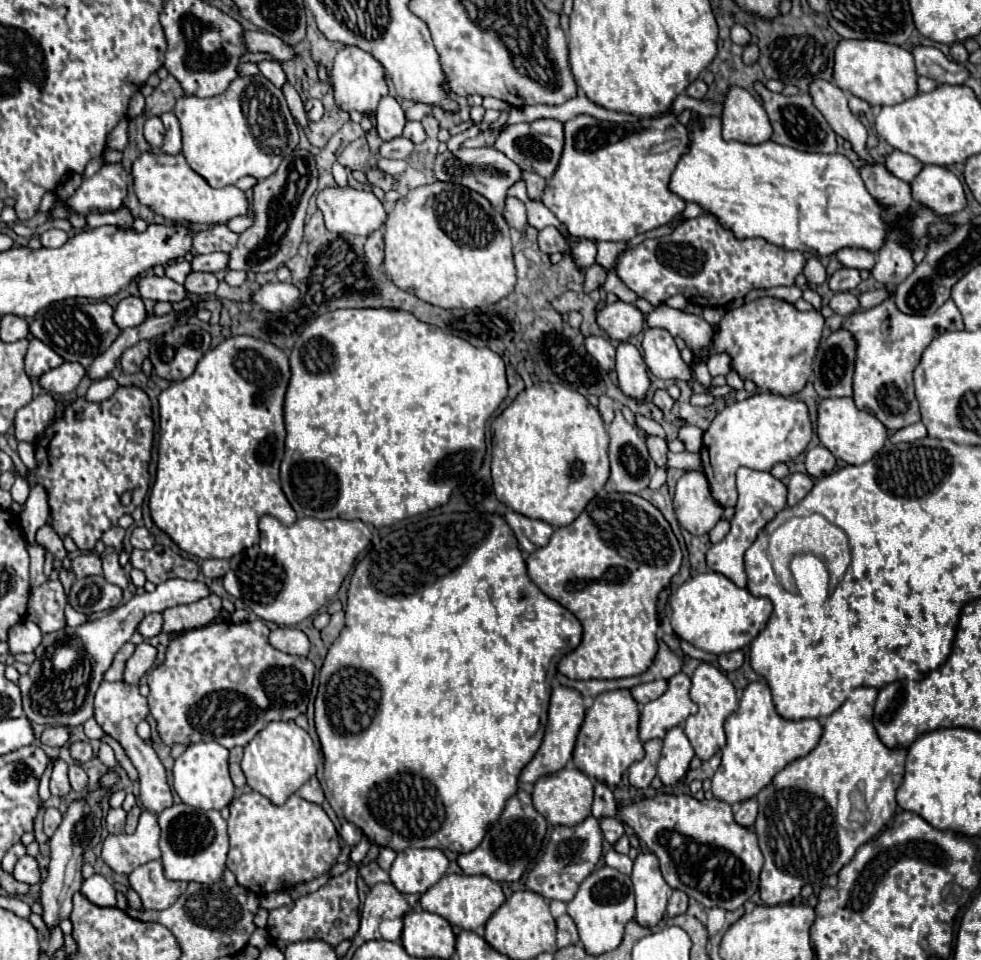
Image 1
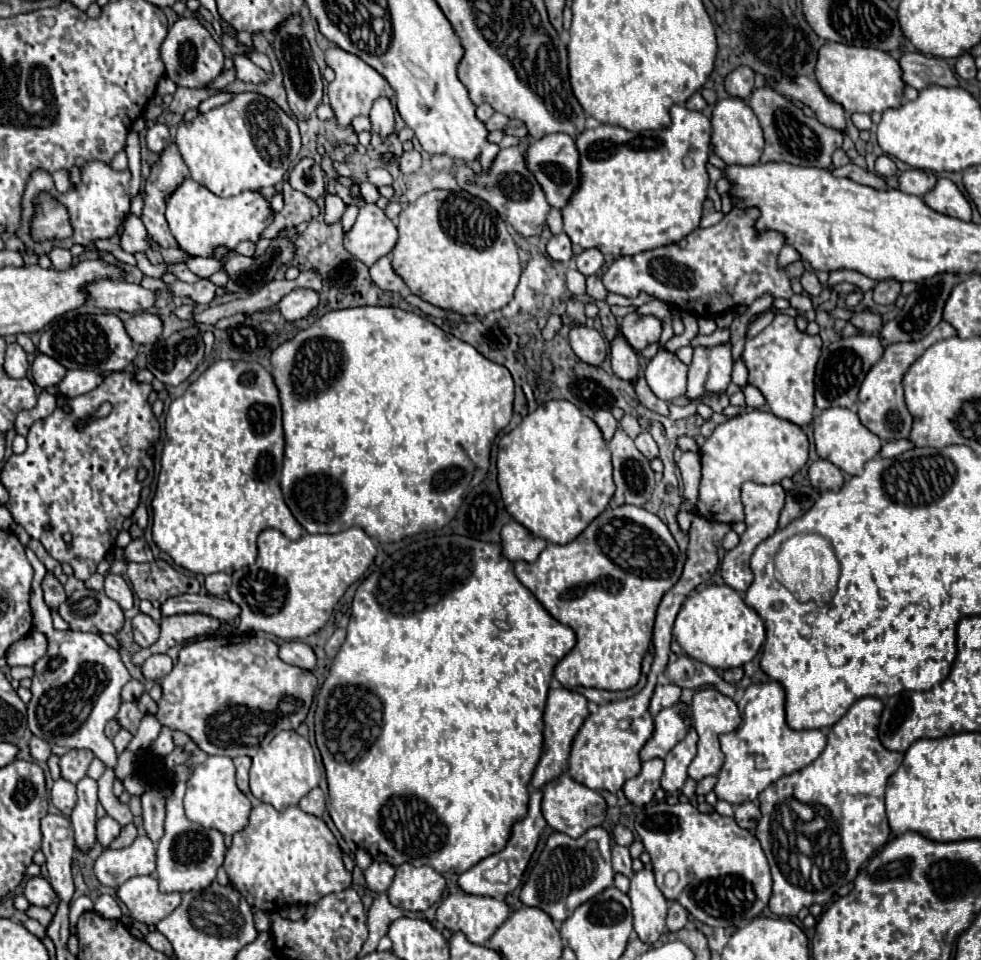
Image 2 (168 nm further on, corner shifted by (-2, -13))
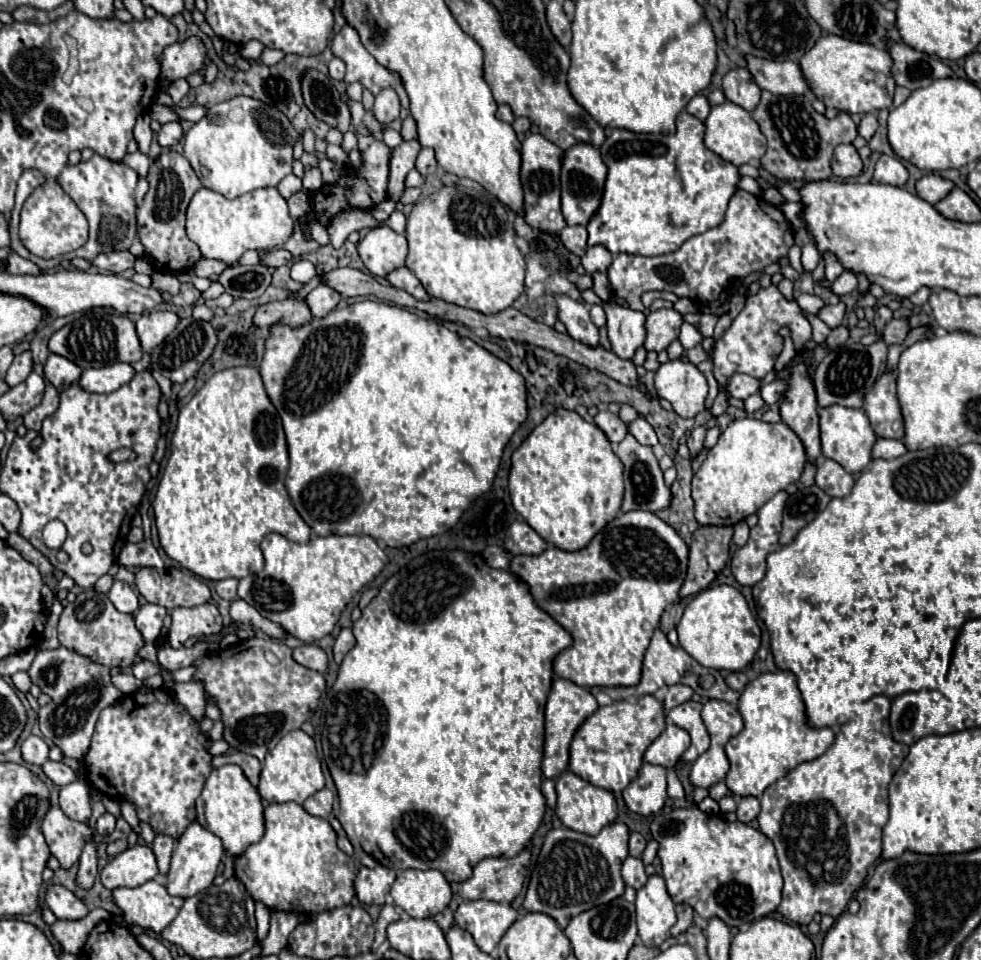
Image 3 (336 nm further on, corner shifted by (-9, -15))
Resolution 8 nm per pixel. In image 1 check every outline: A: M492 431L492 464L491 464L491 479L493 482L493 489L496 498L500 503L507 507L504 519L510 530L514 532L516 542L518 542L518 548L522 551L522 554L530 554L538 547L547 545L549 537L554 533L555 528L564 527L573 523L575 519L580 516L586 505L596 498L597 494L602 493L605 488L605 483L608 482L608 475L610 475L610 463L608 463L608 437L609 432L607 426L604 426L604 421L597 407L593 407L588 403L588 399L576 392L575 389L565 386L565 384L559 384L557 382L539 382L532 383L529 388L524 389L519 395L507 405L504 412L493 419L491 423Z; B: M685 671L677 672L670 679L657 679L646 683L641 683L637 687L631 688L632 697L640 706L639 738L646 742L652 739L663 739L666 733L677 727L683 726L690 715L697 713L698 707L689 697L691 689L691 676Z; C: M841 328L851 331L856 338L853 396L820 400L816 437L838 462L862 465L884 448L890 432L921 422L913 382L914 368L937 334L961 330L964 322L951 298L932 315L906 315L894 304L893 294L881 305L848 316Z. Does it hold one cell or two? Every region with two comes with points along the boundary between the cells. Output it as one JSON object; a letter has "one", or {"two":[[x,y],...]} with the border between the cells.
{"A":{"two":[[507,508],[509,507],[531,518],[545,520],[555,527]]},"B":{"two":[[667,680],[667,688],[659,696],[649,700],[640,707]]},"C":{"two":[[853,396],[853,402],[861,410],[867,410],[890,431]]}}

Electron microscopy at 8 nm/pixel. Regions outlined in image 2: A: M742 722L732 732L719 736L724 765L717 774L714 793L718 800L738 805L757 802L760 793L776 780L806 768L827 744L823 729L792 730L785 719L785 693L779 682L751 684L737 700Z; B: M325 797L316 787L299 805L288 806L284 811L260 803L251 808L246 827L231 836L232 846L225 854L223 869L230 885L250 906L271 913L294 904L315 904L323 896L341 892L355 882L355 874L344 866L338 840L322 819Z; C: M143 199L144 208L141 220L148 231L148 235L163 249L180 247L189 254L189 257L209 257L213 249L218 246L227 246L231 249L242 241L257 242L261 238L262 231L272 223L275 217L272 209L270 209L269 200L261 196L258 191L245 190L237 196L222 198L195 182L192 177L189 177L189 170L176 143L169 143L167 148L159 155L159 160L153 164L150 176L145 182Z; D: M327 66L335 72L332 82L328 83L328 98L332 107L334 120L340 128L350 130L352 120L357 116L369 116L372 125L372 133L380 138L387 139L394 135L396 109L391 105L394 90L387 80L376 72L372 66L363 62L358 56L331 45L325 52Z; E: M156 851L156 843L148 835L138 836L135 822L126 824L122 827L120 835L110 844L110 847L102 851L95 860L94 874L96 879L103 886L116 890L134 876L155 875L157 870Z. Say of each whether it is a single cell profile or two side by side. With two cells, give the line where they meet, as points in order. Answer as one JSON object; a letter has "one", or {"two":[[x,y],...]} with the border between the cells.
{"A":"one","B":{"two":[[299,805],[307,813],[321,817]]},"C":{"two":[[188,177],[164,201],[164,217],[169,232],[178,246]]},"D":{"two":[[389,99],[387,97],[378,97],[371,105],[369,115]]},"E":{"two":[[137,835],[126,847],[110,847]]}}

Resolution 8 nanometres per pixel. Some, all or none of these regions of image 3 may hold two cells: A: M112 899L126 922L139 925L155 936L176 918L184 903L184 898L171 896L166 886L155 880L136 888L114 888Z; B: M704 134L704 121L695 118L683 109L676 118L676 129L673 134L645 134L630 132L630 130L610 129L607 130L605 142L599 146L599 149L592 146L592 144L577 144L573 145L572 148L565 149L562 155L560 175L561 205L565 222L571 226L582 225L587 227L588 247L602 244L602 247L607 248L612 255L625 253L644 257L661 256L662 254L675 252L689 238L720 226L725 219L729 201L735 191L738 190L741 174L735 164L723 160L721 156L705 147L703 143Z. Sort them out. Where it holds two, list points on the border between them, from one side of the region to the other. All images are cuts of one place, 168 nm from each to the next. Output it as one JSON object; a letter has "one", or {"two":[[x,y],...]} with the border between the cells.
{"A":"one","B":{"two":[[598,149],[607,171],[600,205],[586,225]]}}

